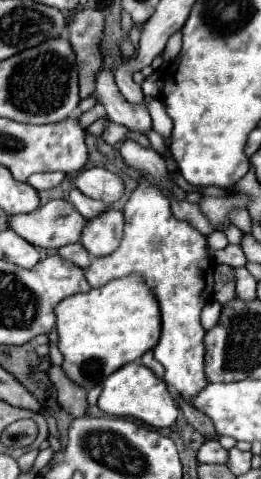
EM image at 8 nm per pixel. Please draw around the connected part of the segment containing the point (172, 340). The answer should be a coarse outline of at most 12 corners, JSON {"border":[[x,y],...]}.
{"border":[[135,188],[119,248],[91,288],[139,274],[161,310],[153,348],[185,398],[207,386],[199,312],[207,238],[167,196]]}

